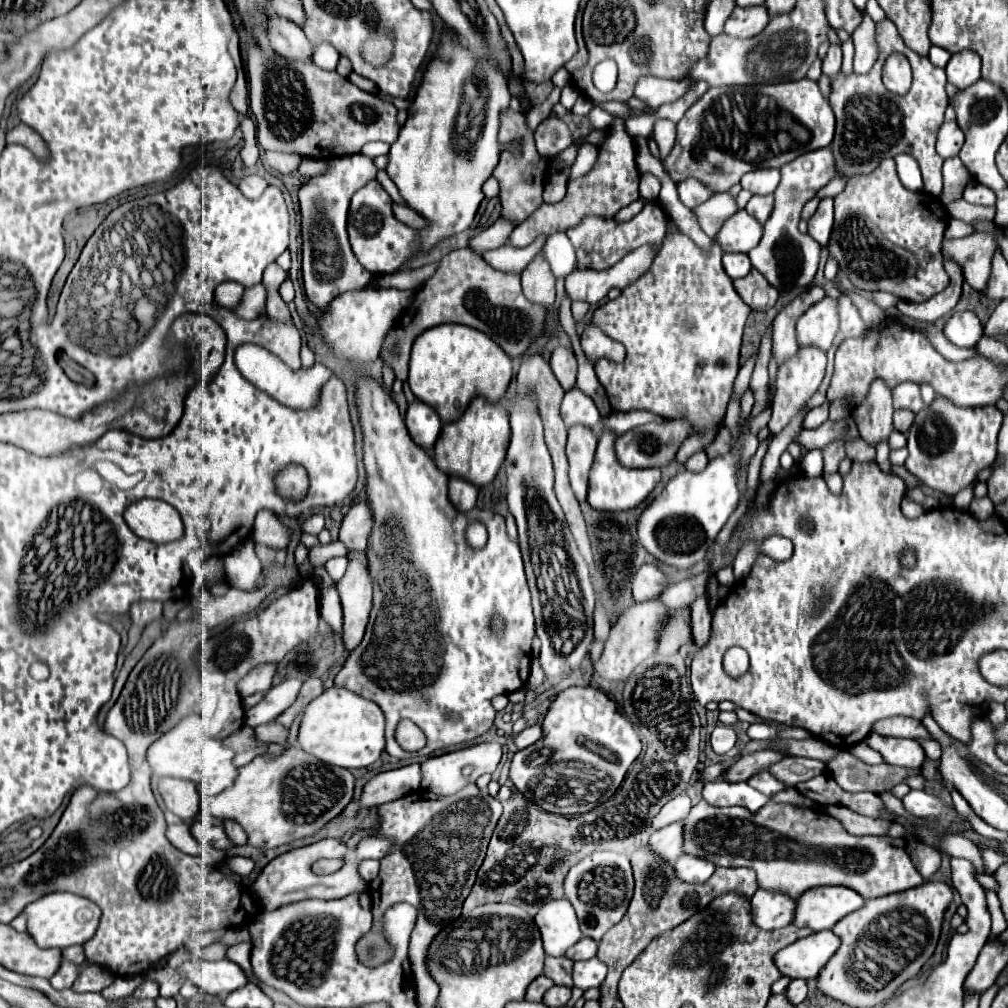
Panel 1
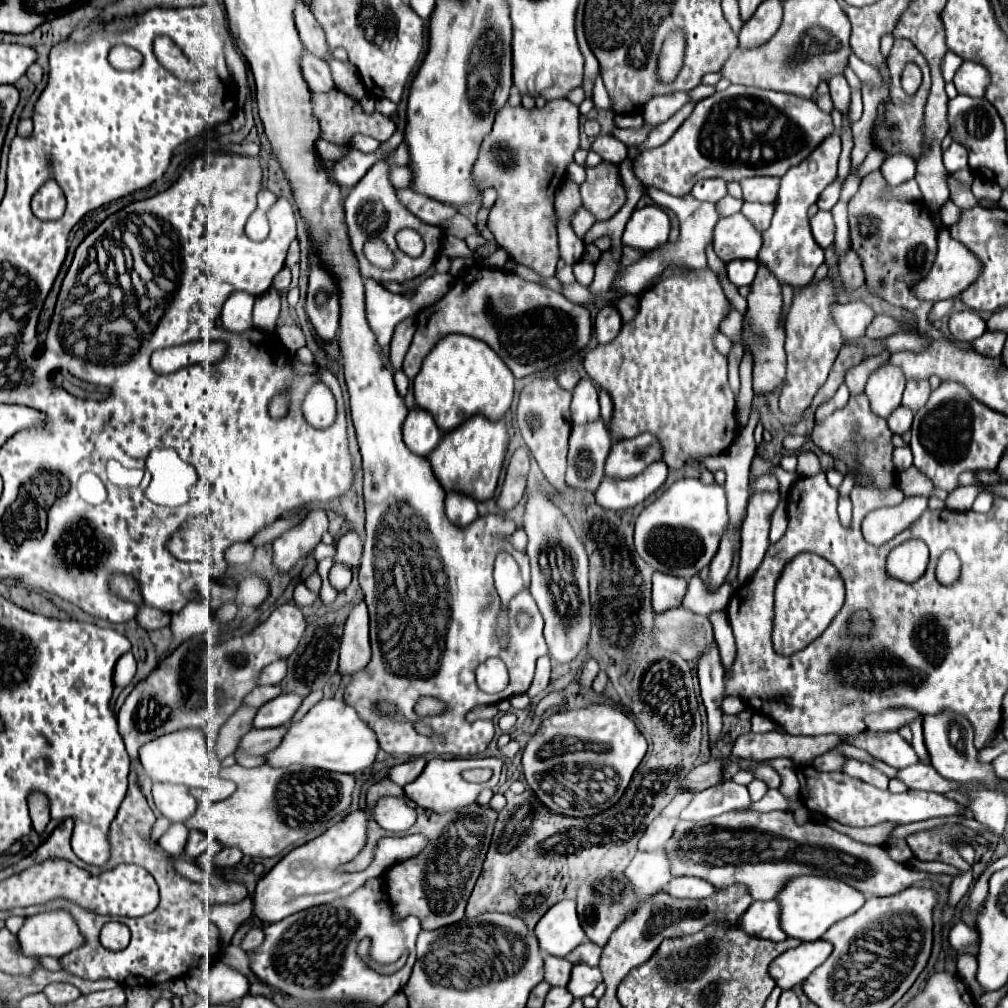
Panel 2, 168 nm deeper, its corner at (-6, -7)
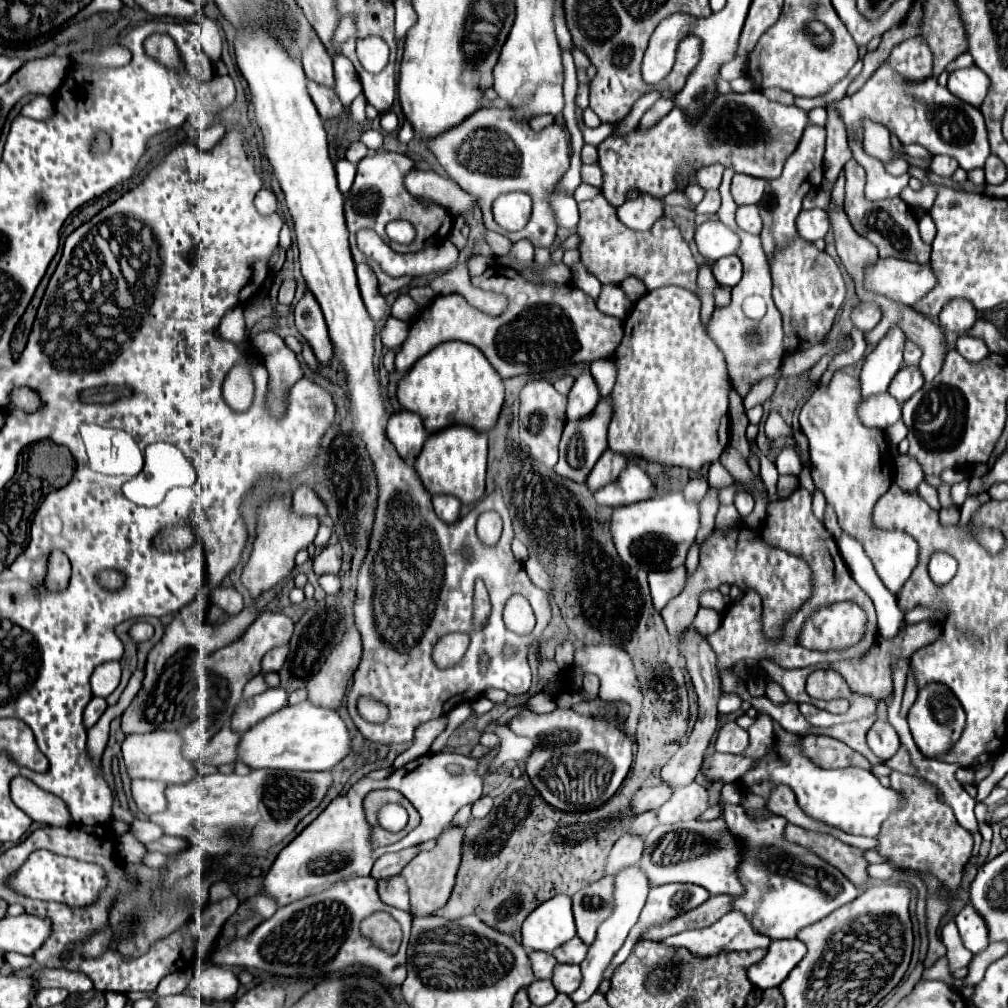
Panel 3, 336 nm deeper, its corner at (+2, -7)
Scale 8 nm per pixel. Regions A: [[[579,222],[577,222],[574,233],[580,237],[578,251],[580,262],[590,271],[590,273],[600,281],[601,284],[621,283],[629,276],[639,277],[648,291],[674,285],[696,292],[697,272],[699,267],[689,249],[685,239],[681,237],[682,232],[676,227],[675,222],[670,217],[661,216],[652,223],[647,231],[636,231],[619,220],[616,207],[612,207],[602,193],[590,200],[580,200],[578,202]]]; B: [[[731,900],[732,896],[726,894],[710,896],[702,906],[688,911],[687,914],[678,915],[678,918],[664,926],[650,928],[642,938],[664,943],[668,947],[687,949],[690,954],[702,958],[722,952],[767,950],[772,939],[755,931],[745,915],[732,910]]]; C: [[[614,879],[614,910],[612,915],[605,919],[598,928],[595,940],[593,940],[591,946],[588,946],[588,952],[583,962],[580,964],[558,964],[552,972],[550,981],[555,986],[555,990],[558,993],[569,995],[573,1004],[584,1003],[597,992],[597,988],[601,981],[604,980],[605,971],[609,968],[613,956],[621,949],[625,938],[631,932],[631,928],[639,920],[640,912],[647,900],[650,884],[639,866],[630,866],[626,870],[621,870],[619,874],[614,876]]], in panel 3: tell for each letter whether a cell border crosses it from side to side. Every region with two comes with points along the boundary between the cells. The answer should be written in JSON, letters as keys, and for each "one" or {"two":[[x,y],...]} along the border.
{"A":"one","B":{"two":[[731,910],[707,926],[683,930],[665,936],[660,942]]},"C":{"two":[[580,964],[580,983],[576,989],[568,994]]}}

